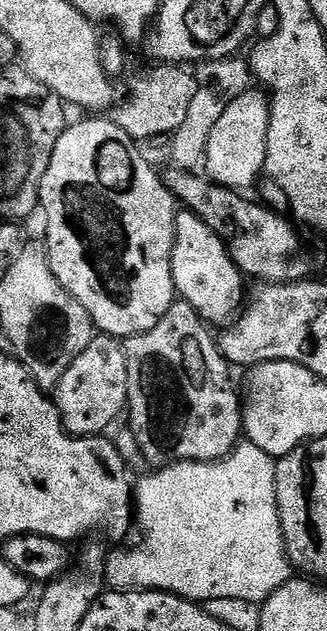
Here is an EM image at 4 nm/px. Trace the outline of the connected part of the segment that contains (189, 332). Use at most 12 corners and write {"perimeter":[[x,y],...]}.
{"perimeter":[[184,300],[123,341],[143,463],[210,464],[242,396]]}

